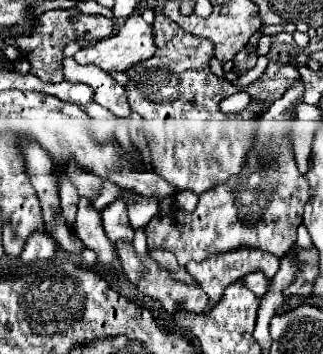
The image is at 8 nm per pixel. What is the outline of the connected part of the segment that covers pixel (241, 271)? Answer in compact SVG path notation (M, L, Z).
M235 249L229 253L213 255L201 263L187 263L187 271L199 281L199 287L209 295L211 305L217 305L221 301L225 287L245 277L247 273L261 271L267 279L271 279L277 273L277 267L279 257L257 249Z

